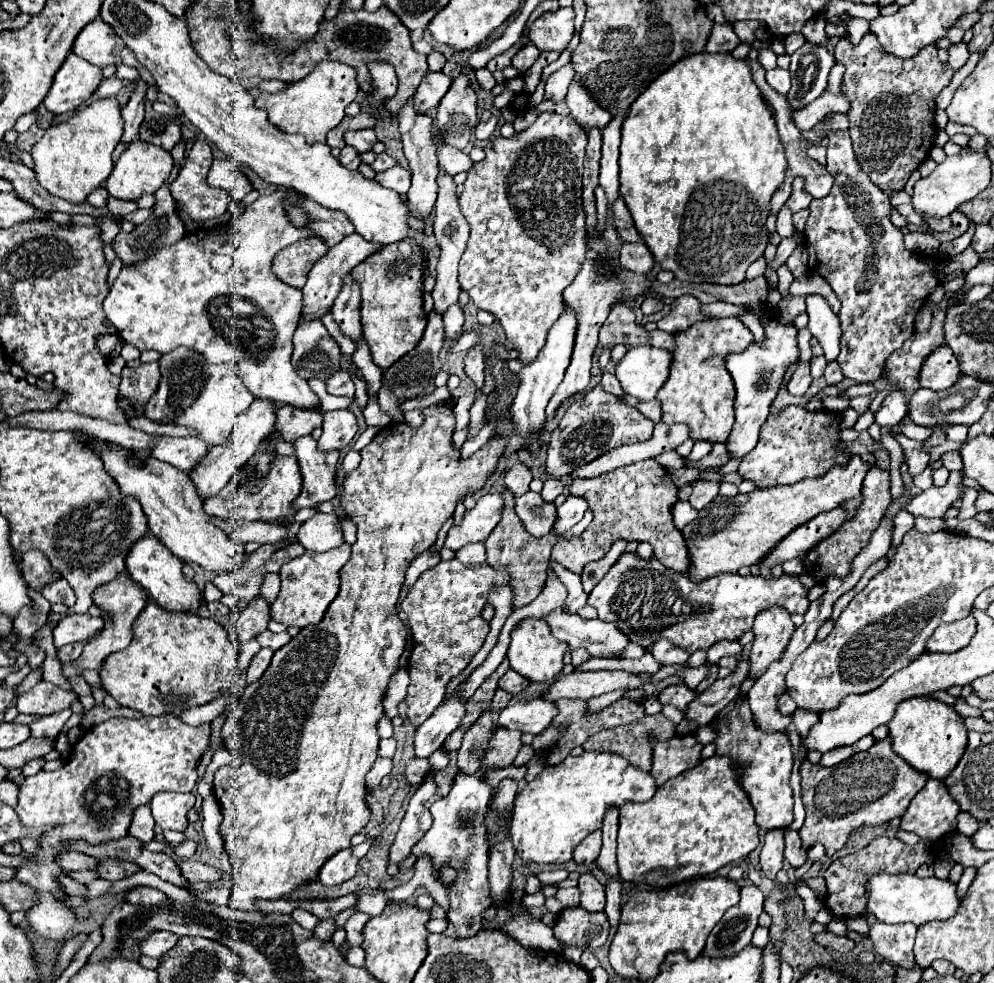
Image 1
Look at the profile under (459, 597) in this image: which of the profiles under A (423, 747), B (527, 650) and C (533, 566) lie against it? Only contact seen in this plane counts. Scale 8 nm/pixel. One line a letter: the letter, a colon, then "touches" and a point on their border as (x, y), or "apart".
A: touches (429, 716)
B: apart
C: touches (497, 570)

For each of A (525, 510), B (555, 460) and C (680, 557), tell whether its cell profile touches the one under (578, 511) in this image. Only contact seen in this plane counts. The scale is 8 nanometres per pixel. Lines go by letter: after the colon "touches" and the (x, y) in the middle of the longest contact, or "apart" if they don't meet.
A: touches (553, 520)
B: apart
C: touches (581, 498)

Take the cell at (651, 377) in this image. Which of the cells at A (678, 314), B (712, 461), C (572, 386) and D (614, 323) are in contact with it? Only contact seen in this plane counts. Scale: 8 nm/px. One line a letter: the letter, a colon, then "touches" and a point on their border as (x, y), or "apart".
A: apart
B: apart
C: apart
D: touches (650, 345)

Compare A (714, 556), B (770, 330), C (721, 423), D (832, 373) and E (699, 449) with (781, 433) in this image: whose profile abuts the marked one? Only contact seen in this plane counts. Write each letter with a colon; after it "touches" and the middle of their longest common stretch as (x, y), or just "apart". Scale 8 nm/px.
A: touches (807, 478)
B: touches (758, 436)
C: apart
D: apart
E: apart

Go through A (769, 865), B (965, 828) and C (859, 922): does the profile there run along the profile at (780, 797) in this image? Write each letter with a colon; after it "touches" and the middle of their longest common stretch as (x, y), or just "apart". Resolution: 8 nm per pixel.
A: touches (775, 829)
B: apart
C: apart

